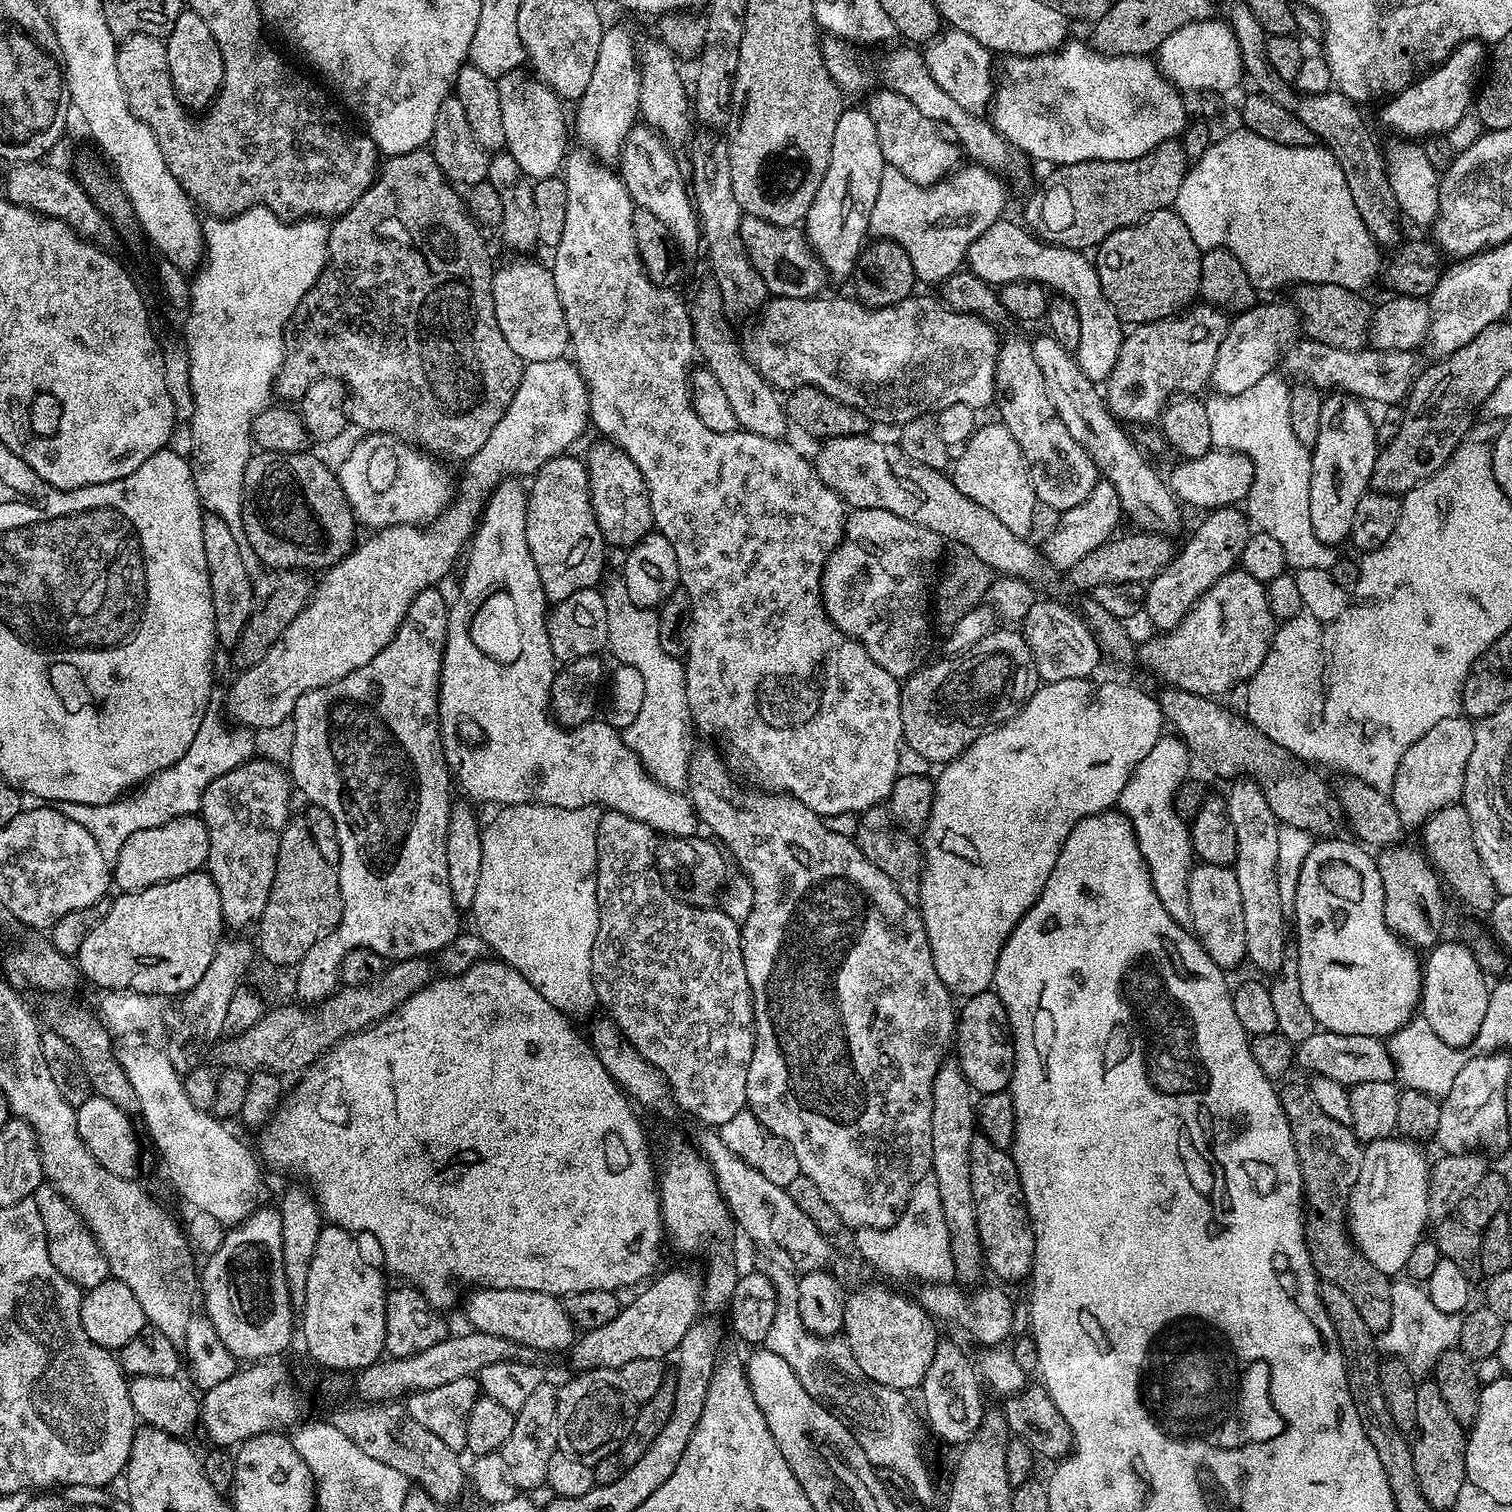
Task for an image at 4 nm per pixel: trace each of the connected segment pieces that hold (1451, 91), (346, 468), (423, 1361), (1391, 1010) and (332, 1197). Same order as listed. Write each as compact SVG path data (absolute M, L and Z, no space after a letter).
M1468 40L1465 44L1460 44L1454 49L1449 56L1442 61L1441 64L1435 65L1431 70L1424 73L1408 88L1404 88L1401 92L1397 92L1395 96L1387 101L1388 104L1380 112L1380 120L1392 132L1397 132L1400 138L1425 138L1430 135L1438 135L1440 133L1451 133L1451 128L1456 128L1474 104L1474 97L1478 92L1478 81L1481 79L1480 67L1486 64L1485 45L1478 40Z
M386 433L365 435L348 452L348 457L338 467L340 485L344 491L346 502L352 507L357 521L368 530L400 527L403 524L423 526L431 524L454 499L454 476L443 468L439 459L433 458L425 451L413 447L398 437Z
M467 1331L461 1336L450 1334L445 1340L438 1342L438 1346L430 1346L430 1350L422 1350L413 1356L381 1358L369 1368L360 1369L359 1395L373 1402L392 1402L413 1392L432 1390L434 1386L446 1386L446 1382L458 1382L458 1378L479 1377L480 1372L486 1370L486 1366L492 1365L493 1362L507 1360L528 1362L533 1359L532 1349L524 1348L521 1344L515 1344L506 1338L498 1338L498 1334Z
M1324 838L1316 842L1320 844L1313 843L1302 862L1302 870L1296 883L1296 906L1294 909L1296 941L1294 941L1294 947L1298 958L1298 978L1302 982L1302 998L1306 998L1306 1007L1310 1009L1310 1014L1314 1014L1317 1025L1325 1032L1387 1038L1393 1032L1397 1032L1403 1024L1413 1019L1414 1013L1417 1011L1420 1003L1422 964L1419 959L1416 961L1417 953L1409 945L1405 944L1403 939L1397 936L1395 932L1390 931L1388 923L1384 921L1384 893L1380 891L1382 878L1378 874L1378 866L1373 853L1367 847L1357 843L1355 839L1340 839Z
M499 958L479 960L477 964L470 966L470 970L466 970L457 976L445 975L443 978L433 979L432 983L426 985L422 990L418 990L418 994L411 996L403 1006L390 1013L385 1020L379 1020L372 1027L363 1028L362 1031L355 1032L354 1035L340 1040L299 1077L299 1080L301 1079L300 1085L292 1093L289 1091L283 1097L282 1103L269 1118L268 1123L259 1129L261 1152L259 1152L259 1155L267 1167L269 1164L270 1167L277 1168L280 1172L289 1172L290 1175L296 1176L292 1178L299 1178L303 1181L312 1195L316 1197L316 1203L319 1204L321 1213L329 1225L344 1228L347 1232L353 1234L369 1232L380 1243L380 1248L384 1251L384 1260L388 1263L389 1268L387 1268L387 1271L389 1273L391 1273L390 1271L397 1272L398 1275L405 1276L408 1279L405 1281L411 1282L419 1288L437 1310L444 1310L444 1307L448 1304L448 1280L452 1279L465 1280L466 1283L472 1284L468 1286L482 1288L517 1288L518 1290L551 1292L557 1298L563 1298L582 1290L615 1292L617 1288L643 1285L657 1271L656 1263L660 1260L660 1240L662 1244L666 1236L664 1223L660 1217L658 1168L654 1160L652 1164L652 1156L648 1153L648 1136L644 1133L639 1118L636 1117L637 1109L634 1107L633 1101L629 1099L624 1089L614 1082L614 1078L606 1070L606 1066L602 1066L602 1062L598 1062L591 1043L585 1037L583 1040L572 1029L571 1022L573 1023L561 1009L555 1008L550 1002L546 1002L546 998L542 998L542 994L538 994L538 990L534 990L534 986L530 986L530 982L522 973L514 970Z

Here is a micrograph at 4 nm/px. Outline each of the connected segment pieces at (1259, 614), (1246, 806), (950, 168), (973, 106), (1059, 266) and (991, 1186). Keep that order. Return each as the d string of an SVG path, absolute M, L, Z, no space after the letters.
M1243 570L1226 573L1182 618L1177 628L1171 628L1163 634L1152 634L1148 641L1138 648L1138 660L1141 660L1158 679L1161 685L1179 688L1181 692L1198 694L1199 696L1223 697L1223 692L1243 685L1262 666L1266 654L1272 648L1272 635L1275 634L1278 621L1270 610L1268 590L1258 578L1252 577Z
M1236 778L1226 791L1230 826L1234 826L1234 842L1236 843L1236 862L1234 871L1238 878L1238 891L1242 894L1242 919L1246 929L1246 960L1250 965L1261 968L1264 972L1279 973L1286 941L1284 941L1284 920L1286 914L1280 901L1280 867L1278 866L1278 838L1282 827L1274 810L1270 810L1270 802L1266 802L1266 794L1258 790L1258 782L1247 778Z
M895 94L867 97L866 111L874 118L878 130L878 146L882 146L882 158L887 167L902 170L906 178L919 184L937 184L945 176L956 171L962 160L959 144L945 142L938 138L937 121L926 118L922 110L914 107L914 102Z
M945 27L927 41L923 53L930 78L934 78L934 82L938 82L938 86L958 102L958 106L967 112L980 114L991 105L994 99L994 56L986 46L974 42L974 38L962 34L962 30Z
M1052 246L1048 252L1048 280L1052 284L1064 284L1068 280L1066 295L1074 302L1074 310L1078 310L1078 326L1082 326L1082 338L1078 338L1078 346L1074 353L1078 366L1086 378L1097 382L1107 381L1110 370L1118 358L1118 350L1126 335L1125 325L1120 315L1110 306L1106 294L1102 290L1102 282L1096 273L1095 263L1088 260L1083 251Z
M977 1134L970 1146L970 1186L974 1186L978 1234L987 1271L1000 1280L1025 1279L1036 1263L1036 1243L1011 1151L994 1146L984 1135Z

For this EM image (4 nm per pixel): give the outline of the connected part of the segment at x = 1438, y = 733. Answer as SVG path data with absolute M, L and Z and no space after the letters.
M1463 715L1442 718L1432 729L1426 730L1398 762L1390 789L1390 799L1405 829L1419 829L1429 816L1438 810L1457 803L1464 794L1466 762L1474 750L1474 724Z

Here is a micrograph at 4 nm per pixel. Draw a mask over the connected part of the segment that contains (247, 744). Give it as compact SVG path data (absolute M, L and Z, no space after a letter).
M220 688L213 689L209 706L194 741L190 742L190 747L182 754L182 758L164 771L172 772L172 820L176 817L197 815L200 811L202 794L210 782L253 759L255 755L255 733L251 729L233 726L231 723L222 724L220 712L222 716L225 706L225 691L223 689L220 691Z

